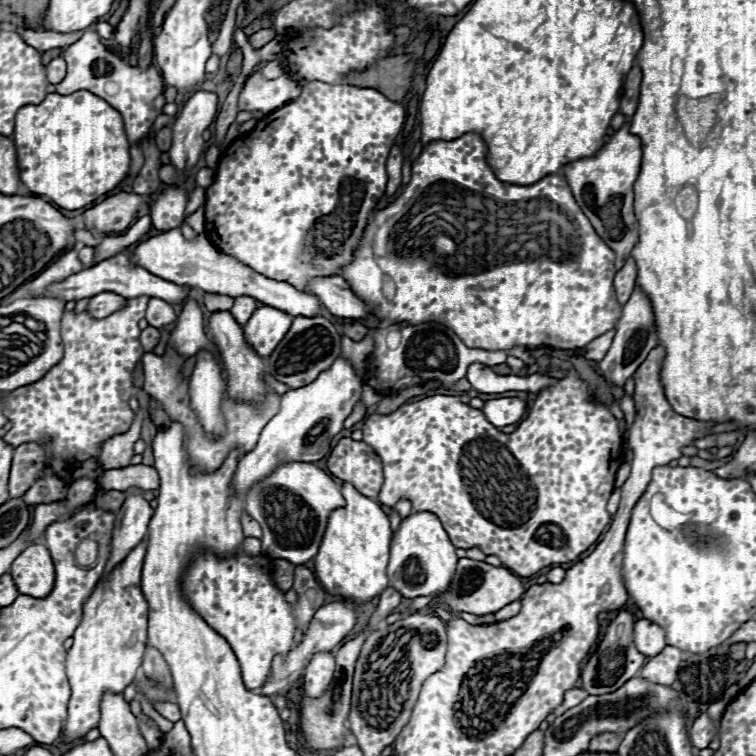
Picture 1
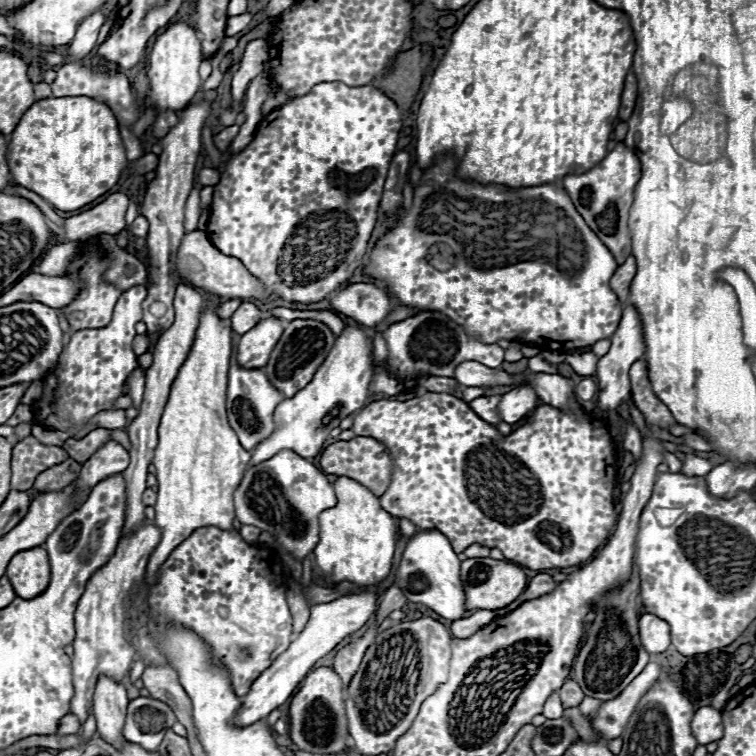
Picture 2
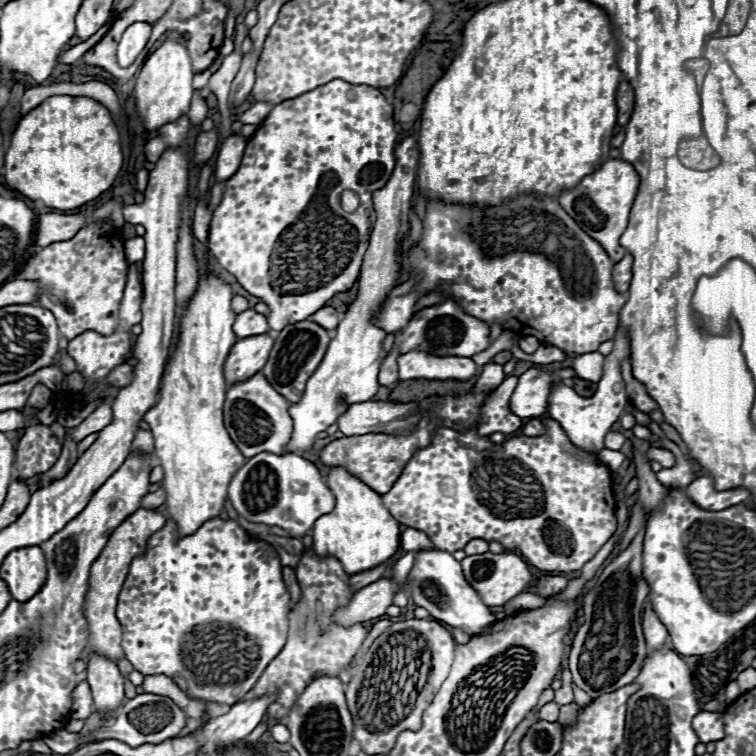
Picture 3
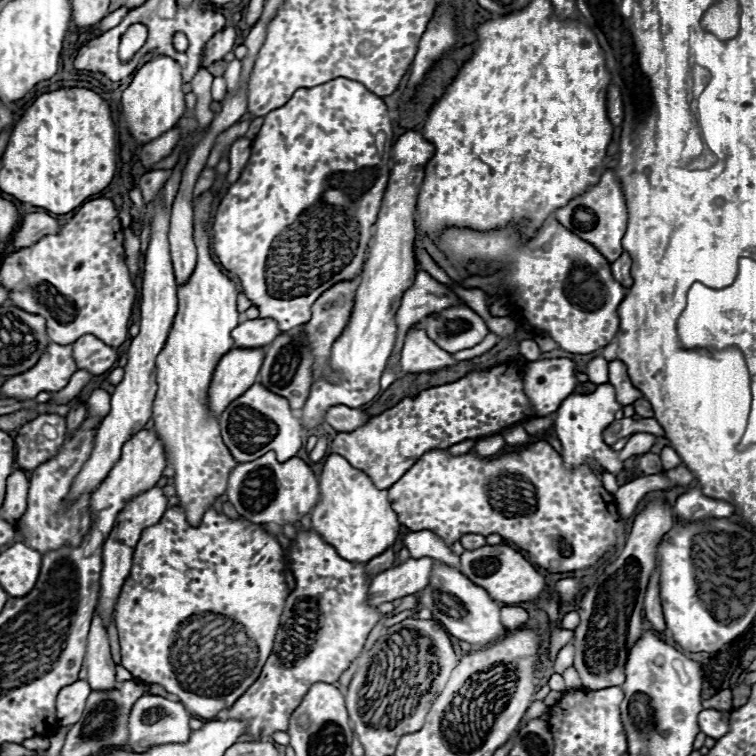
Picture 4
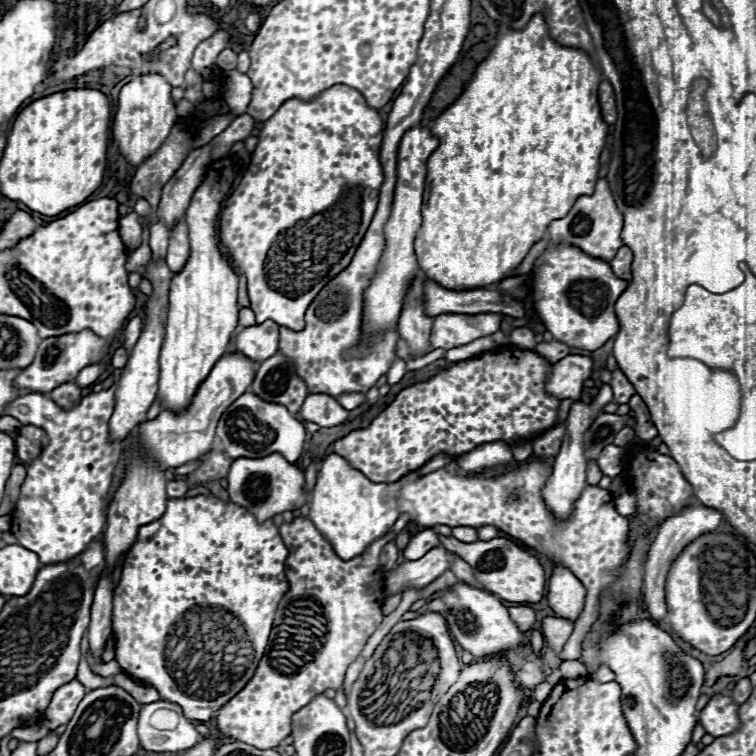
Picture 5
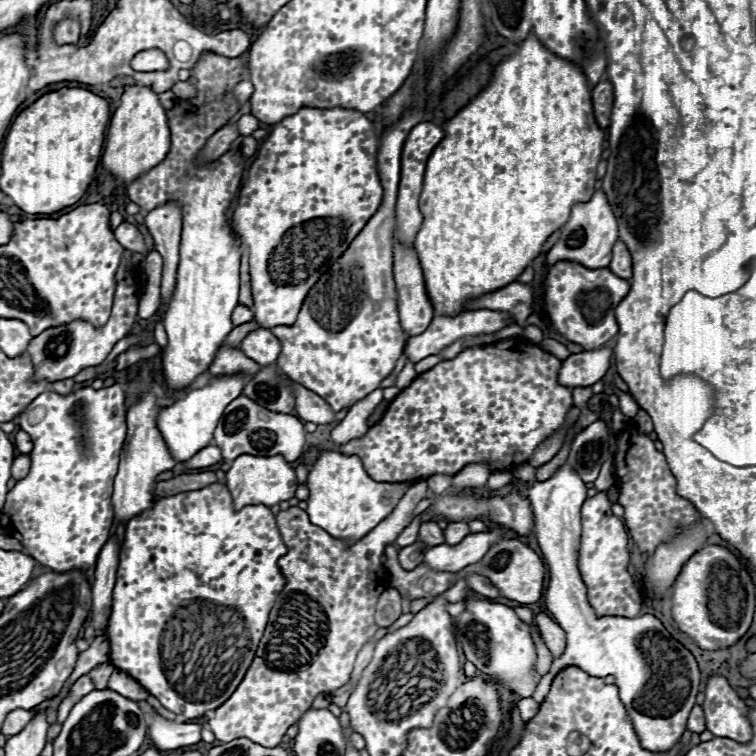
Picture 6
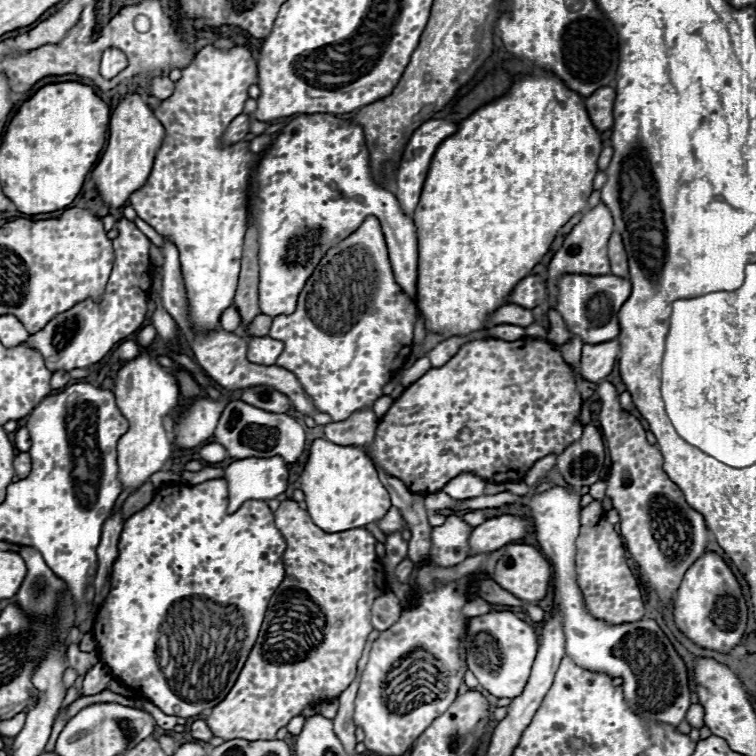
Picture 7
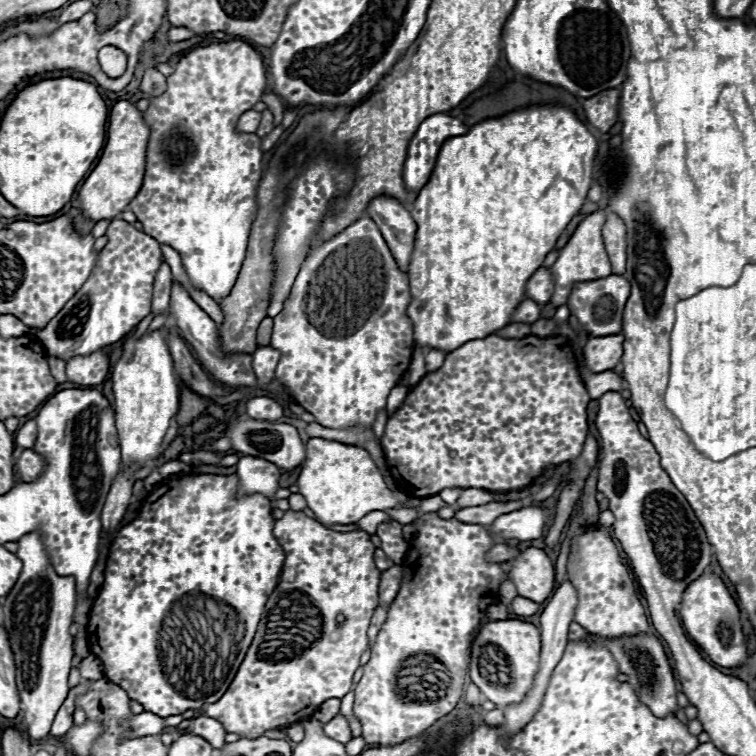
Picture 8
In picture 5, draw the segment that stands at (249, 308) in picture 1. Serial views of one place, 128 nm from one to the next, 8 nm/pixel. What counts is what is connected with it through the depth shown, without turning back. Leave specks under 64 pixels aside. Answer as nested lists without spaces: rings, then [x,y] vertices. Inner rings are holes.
[[[268,320],[264,324],[242,328],[236,336],[236,348],[254,362],[268,360],[278,352],[278,324]]]

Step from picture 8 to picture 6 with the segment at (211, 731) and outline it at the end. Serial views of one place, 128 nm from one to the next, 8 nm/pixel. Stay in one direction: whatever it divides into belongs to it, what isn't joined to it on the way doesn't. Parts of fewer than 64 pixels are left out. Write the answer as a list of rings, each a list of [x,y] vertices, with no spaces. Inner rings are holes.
[[[154,714],[154,720],[148,722],[148,736],[158,750],[176,750],[200,742],[200,724],[188,722],[168,722],[162,716]]]

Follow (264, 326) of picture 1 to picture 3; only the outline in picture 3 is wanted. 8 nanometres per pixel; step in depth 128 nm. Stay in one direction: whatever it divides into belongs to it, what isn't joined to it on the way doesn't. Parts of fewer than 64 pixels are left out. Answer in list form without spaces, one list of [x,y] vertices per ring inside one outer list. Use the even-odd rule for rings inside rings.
[[[260,334],[260,336],[250,336],[238,340],[224,364],[224,380],[226,386],[234,386],[242,380],[248,380],[256,372],[262,370],[262,364],[266,364],[270,348],[274,344],[274,338],[270,334]]]

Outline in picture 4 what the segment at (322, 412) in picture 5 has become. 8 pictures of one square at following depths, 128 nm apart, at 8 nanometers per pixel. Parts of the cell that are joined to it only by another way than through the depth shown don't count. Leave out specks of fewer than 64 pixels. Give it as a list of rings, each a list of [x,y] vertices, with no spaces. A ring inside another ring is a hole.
[[[344,404],[328,408],[324,414],[324,422],[330,424],[336,432],[352,432],[364,426],[368,420],[370,416],[362,408],[348,408]]]

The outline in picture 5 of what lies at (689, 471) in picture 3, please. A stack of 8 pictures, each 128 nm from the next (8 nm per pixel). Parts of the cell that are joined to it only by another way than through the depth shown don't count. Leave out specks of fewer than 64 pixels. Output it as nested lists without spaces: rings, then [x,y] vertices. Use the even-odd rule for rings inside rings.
[[[624,492],[624,494],[620,494],[620,496],[614,500],[614,506],[616,506],[616,510],[618,510],[622,516],[632,516],[632,514],[634,514],[634,502],[636,502],[634,494]]]

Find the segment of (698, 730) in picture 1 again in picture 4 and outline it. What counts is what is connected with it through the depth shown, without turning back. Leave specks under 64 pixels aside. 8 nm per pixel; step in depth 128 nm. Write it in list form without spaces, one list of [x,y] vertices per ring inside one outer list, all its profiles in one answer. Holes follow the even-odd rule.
[[[714,708],[702,710],[700,716],[698,716],[698,724],[700,724],[700,730],[706,736],[718,740],[718,738],[722,738],[728,732],[730,712],[720,712],[720,710],[714,710]]]

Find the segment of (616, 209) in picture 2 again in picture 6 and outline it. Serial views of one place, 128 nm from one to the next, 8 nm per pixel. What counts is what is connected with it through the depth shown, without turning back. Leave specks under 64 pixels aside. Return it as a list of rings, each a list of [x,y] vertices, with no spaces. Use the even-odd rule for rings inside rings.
[[[598,190],[590,202],[582,202],[572,208],[572,216],[562,228],[562,238],[546,254],[545,264],[552,266],[558,260],[570,260],[570,262],[578,262],[592,270],[606,268],[610,264],[612,246],[616,240],[618,240],[618,222],[614,218],[614,212],[604,192]]]

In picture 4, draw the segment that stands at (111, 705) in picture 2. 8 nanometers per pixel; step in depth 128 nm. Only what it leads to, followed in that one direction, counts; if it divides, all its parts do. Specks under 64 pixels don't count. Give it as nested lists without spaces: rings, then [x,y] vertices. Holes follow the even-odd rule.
[[[98,612],[92,616],[92,626],[88,634],[88,650],[86,650],[86,666],[88,666],[88,684],[92,690],[112,690],[116,688],[116,672],[110,656],[108,634],[104,622]]]

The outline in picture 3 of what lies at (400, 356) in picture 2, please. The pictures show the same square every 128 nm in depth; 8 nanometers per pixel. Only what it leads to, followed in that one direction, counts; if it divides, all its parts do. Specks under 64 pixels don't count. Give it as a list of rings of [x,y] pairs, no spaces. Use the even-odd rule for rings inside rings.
[[[444,300],[442,304],[430,306],[420,310],[410,324],[394,334],[396,336],[396,346],[402,354],[410,352],[410,350],[424,350],[436,356],[474,356],[482,350],[488,348],[488,324],[482,324],[482,320],[474,320],[474,316],[466,316],[466,312],[462,312],[462,306],[456,304],[454,300]]]

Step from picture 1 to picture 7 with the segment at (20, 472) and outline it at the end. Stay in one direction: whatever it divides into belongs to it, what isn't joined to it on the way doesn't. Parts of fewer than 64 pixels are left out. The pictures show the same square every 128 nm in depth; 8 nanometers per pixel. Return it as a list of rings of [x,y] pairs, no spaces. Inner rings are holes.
[[[26,426],[18,428],[14,444],[16,444],[16,448],[18,448],[20,452],[28,452],[28,448],[30,448],[30,434],[28,434],[28,428],[26,428]]]

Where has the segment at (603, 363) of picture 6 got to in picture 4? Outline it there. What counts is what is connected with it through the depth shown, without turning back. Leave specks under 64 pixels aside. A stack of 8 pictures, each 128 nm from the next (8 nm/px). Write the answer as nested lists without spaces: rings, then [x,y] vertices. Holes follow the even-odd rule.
[[[552,358],[528,362],[524,372],[524,388],[538,416],[558,410],[562,400],[578,386],[576,362],[570,358]]]

